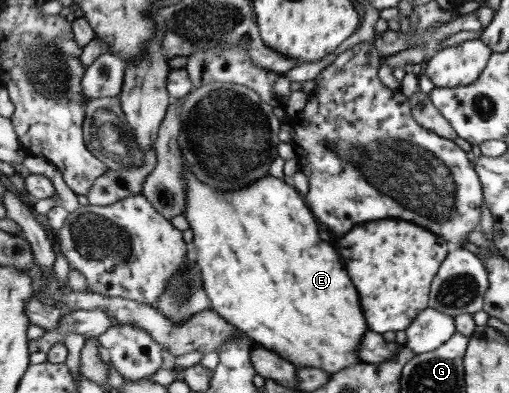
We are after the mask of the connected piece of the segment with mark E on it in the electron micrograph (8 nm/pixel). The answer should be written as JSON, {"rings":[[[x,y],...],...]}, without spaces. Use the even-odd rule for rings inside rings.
{"rings":[[[185,159],[185,175],[186,185],[188,185],[188,196],[186,196],[186,216],[188,217],[192,230],[195,233],[193,252],[197,256],[198,264],[203,272],[205,288],[212,298],[213,309],[218,311],[222,317],[228,322],[238,326],[242,332],[246,333],[250,338],[255,339],[266,349],[279,353],[282,357],[289,359],[292,363],[300,367],[317,367],[325,369],[328,373],[340,373],[349,367],[360,365],[363,359],[360,355],[360,341],[366,335],[366,315],[364,315],[364,307],[362,307],[362,297],[360,291],[356,289],[350,273],[346,271],[346,265],[338,253],[336,247],[318,247],[324,243],[324,239],[320,237],[320,223],[313,209],[309,206],[308,199],[298,192],[292,182],[286,178],[280,179],[269,175],[261,179],[252,186],[236,189],[234,192],[220,192],[220,189],[214,188],[213,185],[202,183],[194,173],[193,167],[187,163]]]}

